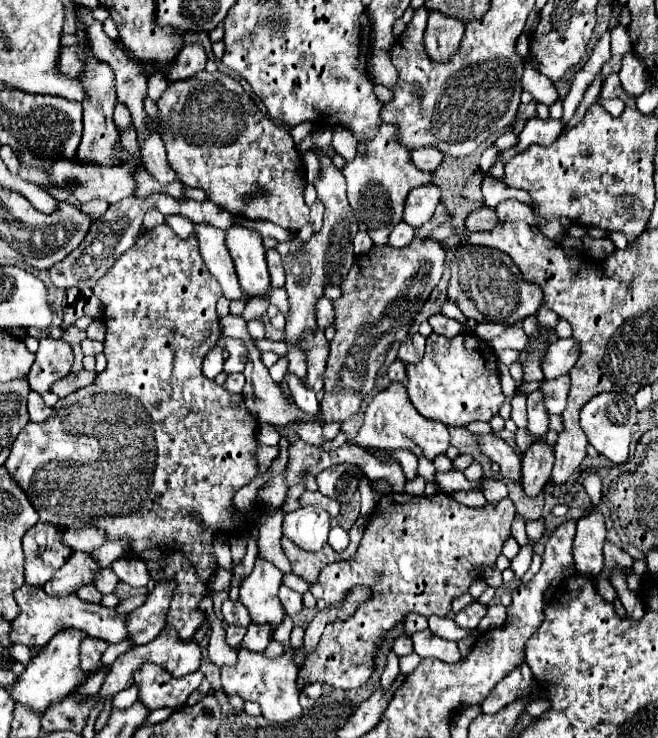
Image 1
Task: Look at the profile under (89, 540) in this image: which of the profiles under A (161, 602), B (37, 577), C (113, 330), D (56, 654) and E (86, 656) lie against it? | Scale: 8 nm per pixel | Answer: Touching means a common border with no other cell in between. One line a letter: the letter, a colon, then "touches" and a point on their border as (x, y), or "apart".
A: apart
B: touches (63, 543)
C: touches (88, 527)
D: apart
E: apart

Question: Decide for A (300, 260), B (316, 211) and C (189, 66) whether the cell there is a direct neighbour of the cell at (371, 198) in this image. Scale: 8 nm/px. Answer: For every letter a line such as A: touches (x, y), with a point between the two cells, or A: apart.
A: touches (348, 201)
B: apart
C: apart

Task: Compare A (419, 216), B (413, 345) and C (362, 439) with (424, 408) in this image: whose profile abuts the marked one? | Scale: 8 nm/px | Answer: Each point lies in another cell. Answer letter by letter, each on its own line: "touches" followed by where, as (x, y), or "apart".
A: apart
B: touches (423, 354)
C: touches (419, 411)

